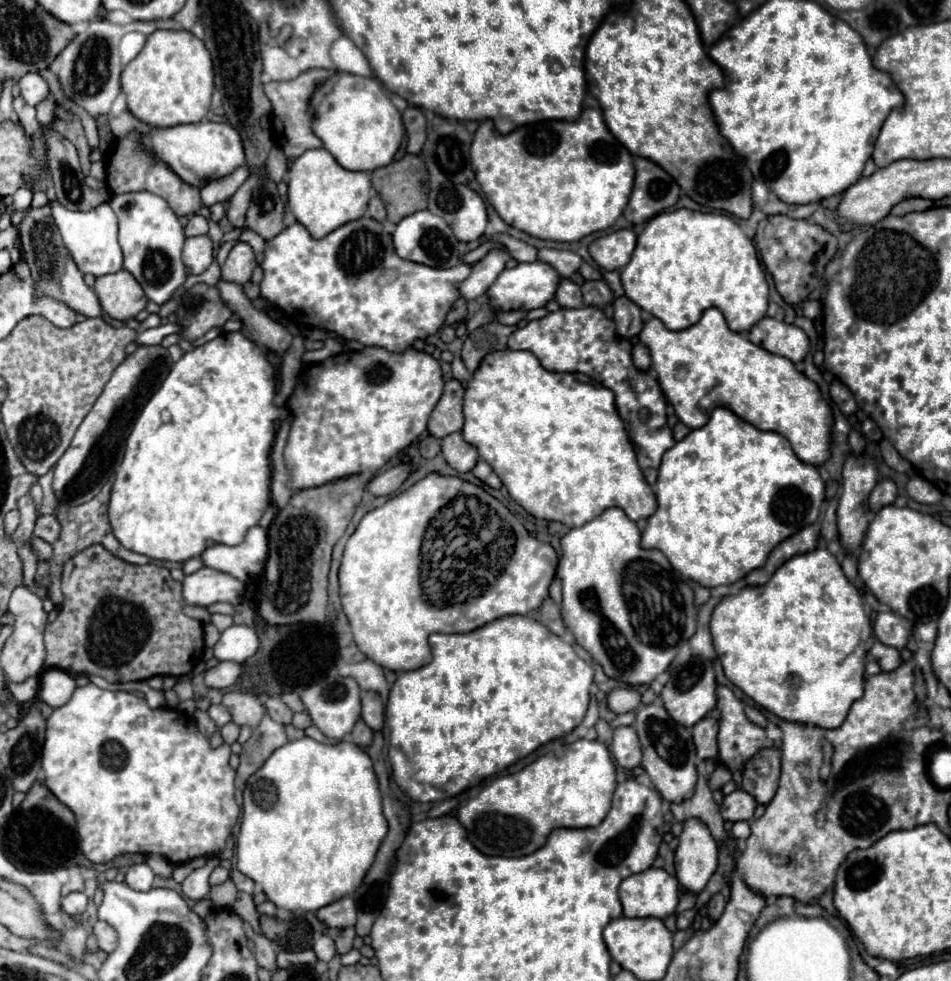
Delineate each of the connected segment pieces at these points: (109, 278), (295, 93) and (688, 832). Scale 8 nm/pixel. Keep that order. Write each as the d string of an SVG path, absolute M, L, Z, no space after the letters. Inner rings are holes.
M127 270L97 278L93 290L99 298L101 310L115 320L129 320L147 304L143 288Z
M317 68L317 70L307 70L299 74L295 80L265 84L265 94L273 104L273 116L277 116L275 118L275 142L289 160L299 158L309 148L321 148L321 140L311 130L311 116L307 114L307 108L309 108L309 98L313 90L325 78L327 78L327 70ZM283 122L285 122L285 132L283 132Z
M687 818L675 850L677 880L689 892L701 892L719 862L719 846L713 840L709 828L699 818Z

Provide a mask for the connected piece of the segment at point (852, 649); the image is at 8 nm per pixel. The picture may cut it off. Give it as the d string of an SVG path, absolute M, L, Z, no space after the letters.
M827 548L793 556L777 568L767 584L745 586L737 594L725 596L715 606L709 628L725 676L759 706L783 720L839 728L849 706L863 696L863 662L873 632L871 620L857 588L845 578L837 558Z

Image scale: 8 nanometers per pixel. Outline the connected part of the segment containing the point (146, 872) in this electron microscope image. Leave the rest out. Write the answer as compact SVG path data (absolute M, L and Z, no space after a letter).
M133 864L127 870L125 884L131 886L133 890L151 890L153 888L153 878L155 878L155 874L147 864Z

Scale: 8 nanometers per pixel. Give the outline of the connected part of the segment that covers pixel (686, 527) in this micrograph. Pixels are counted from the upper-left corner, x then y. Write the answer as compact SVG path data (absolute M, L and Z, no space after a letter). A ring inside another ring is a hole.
M715 408L711 412L711 416L709 416L709 422L703 428L691 430L683 440L679 440L673 448L669 448L663 454L663 460L661 460L661 466L659 466L659 478L652 486L652 490L656 495L657 510L647 518L647 528L641 534L641 546L661 550L677 572L681 572L683 576L695 580L697 584L701 584L705 588L713 588L713 586L721 586L721 584L733 584L733 582L745 578L751 570L761 568L765 564L769 552L779 542L783 542L785 538L789 538L797 530L801 530L801 528L805 528L805 526L809 526L809 524L813 524L817 520L821 504L825 500L825 482L823 482L823 478L819 476L819 472L817 472L817 468L813 464L807 464L807 462L799 460L795 456L795 452L791 450L789 442L781 434L757 430L755 426L747 424L745 420L741 420L739 416L735 416L727 408Z

